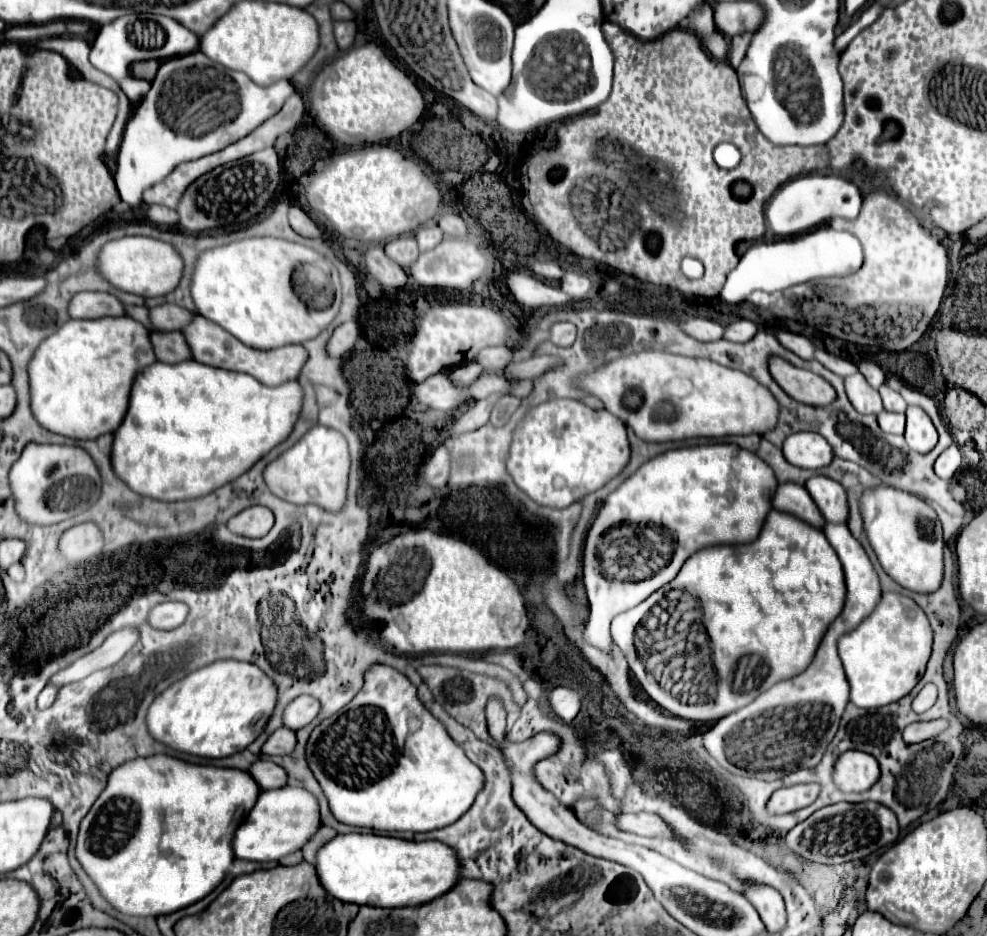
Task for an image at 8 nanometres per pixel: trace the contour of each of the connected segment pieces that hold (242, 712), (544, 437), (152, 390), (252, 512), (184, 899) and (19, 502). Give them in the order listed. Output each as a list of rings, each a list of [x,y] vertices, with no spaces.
[[[215,661],[165,689],[149,707],[149,733],[167,747],[221,759],[247,749],[265,729],[277,703],[277,685],[253,663]]]
[[[555,399],[531,409],[515,431],[507,471],[519,489],[539,505],[563,509],[601,489],[629,463],[625,423],[607,409],[591,409],[575,399]]]
[[[157,361],[145,367],[133,383],[129,411],[115,433],[111,463],[121,481],[145,497],[159,501],[205,497],[241,477],[273,447],[283,443],[299,419],[301,407],[303,389],[297,381],[289,381],[281,387],[267,387],[251,375],[209,367],[197,361],[183,361],[179,365]]]
[[[261,505],[249,507],[227,521],[227,529],[231,533],[249,537],[249,539],[263,537],[265,533],[269,533],[271,527],[273,527],[273,513],[271,513],[271,509],[261,507]]]
[[[171,755],[127,761],[111,771],[105,791],[81,821],[77,859],[117,911],[135,917],[175,913],[201,901],[229,873],[235,859],[231,849],[235,829],[251,811],[259,793],[259,785],[241,769],[191,765]]]
[[[31,443],[23,449],[19,461],[11,467],[9,483],[15,497],[15,509],[21,519],[35,523],[35,525],[53,525],[51,517],[53,511],[47,507],[47,497],[53,485],[71,479],[71,477],[89,477],[93,483],[97,483],[97,497],[101,493],[101,475],[97,471],[95,461],[89,457],[89,453],[81,447],[73,445],[39,445]]]

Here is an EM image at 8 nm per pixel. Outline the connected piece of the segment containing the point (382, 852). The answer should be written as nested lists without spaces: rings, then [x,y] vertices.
[[[347,833],[347,835],[337,835],[331,843],[319,849],[317,873],[327,893],[331,893],[339,901],[369,905],[369,907],[417,907],[419,903],[423,905],[441,897],[459,881],[459,861],[457,861],[457,853],[439,841],[417,843],[417,841],[397,839],[397,837]]]

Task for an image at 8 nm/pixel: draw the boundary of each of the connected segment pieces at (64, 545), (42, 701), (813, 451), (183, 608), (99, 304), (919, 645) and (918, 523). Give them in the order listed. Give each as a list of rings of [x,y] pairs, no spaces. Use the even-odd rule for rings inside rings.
[[[81,523],[67,529],[59,541],[59,551],[71,563],[85,563],[93,555],[99,555],[105,545],[103,533],[95,523]]]
[[[47,685],[47,687],[41,691],[39,699],[37,699],[39,709],[47,709],[47,707],[51,707],[51,705],[53,705],[53,701],[55,701],[55,697],[57,697],[57,693],[59,693],[57,685]]]
[[[795,433],[783,443],[785,459],[801,469],[821,469],[833,461],[833,447],[819,433]]]
[[[167,601],[167,603],[159,603],[155,605],[151,611],[149,611],[149,617],[147,617],[147,623],[153,627],[153,629],[175,629],[179,627],[185,619],[187,619],[187,605],[185,603],[179,603],[179,601]]]
[[[79,293],[69,305],[73,319],[101,319],[101,317],[121,317],[125,315],[125,305],[111,293]]]
[[[883,593],[875,611],[855,631],[839,639],[839,657],[851,685],[851,703],[873,709],[905,697],[923,677],[931,645],[933,631],[923,609],[899,593]]]
[[[877,487],[863,495],[863,521],[869,543],[893,581],[915,593],[933,593],[939,589],[945,543],[937,513],[925,501],[895,487]]]

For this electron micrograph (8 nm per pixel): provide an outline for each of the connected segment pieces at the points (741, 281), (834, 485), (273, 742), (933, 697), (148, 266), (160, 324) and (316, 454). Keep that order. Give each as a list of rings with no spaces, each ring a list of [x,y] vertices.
[[[821,225],[791,239],[751,245],[741,257],[739,265],[727,275],[721,299],[729,305],[741,305],[753,291],[775,293],[819,277],[845,277],[855,273],[861,263],[863,249],[855,235],[851,235],[849,231],[835,231],[829,225]]]
[[[817,475],[805,483],[805,489],[809,491],[815,505],[829,523],[847,523],[849,517],[847,493],[837,481]]]
[[[281,727],[267,739],[267,743],[263,745],[263,753],[265,755],[291,755],[295,745],[297,745],[295,731]]]
[[[925,685],[919,691],[919,695],[913,699],[913,711],[915,713],[923,713],[929,707],[933,707],[935,701],[937,701],[937,689],[935,689],[935,685]]]
[[[141,235],[109,241],[109,245],[103,245],[99,253],[99,263],[97,263],[99,273],[113,287],[127,293],[141,295],[141,297],[161,297],[175,291],[175,287],[183,277],[183,267],[185,267],[183,257],[175,251],[171,243],[153,239],[153,237],[141,237]]]
[[[171,303],[151,309],[151,321],[153,321],[155,329],[159,329],[159,331],[177,331],[177,329],[181,331],[181,329],[185,329],[185,325],[189,325],[193,321],[193,317],[195,317],[193,311],[187,311],[183,307],[171,305]]]
[[[315,425],[303,439],[285,451],[279,459],[267,465],[265,483],[273,495],[295,505],[317,505],[331,513],[343,509],[347,499],[347,479],[349,479],[349,449],[345,437],[329,427]]]

